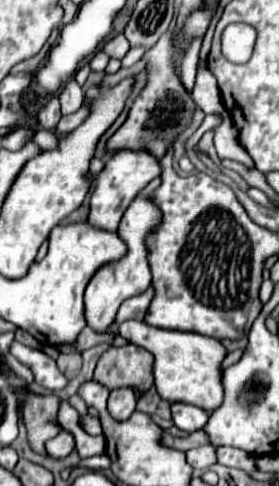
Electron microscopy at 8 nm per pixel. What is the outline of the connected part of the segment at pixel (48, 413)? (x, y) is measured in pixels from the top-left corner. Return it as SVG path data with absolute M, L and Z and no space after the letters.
M27 390L19 394L19 400L25 400L23 406L23 420L29 432L29 442L31 448L39 454L45 452L45 442L55 438L59 434L59 424L57 424L57 408L59 408L59 398L57 396L35 396Z

